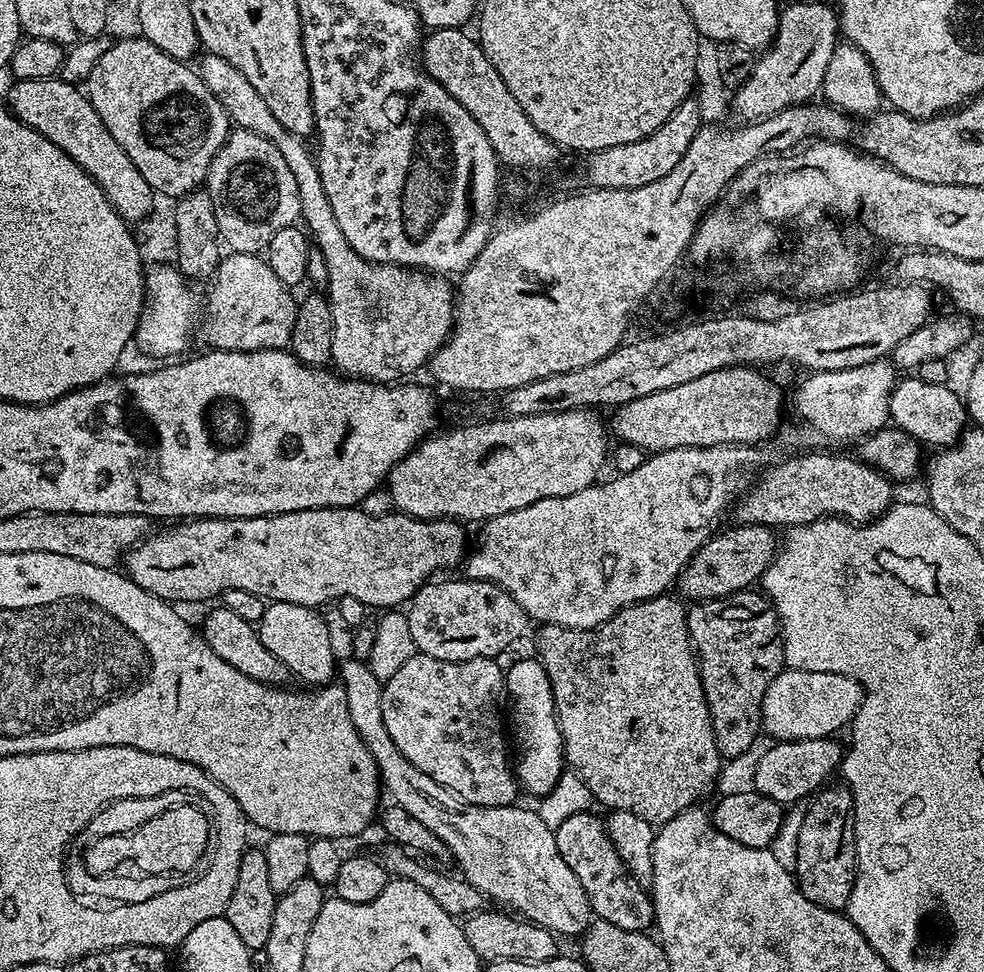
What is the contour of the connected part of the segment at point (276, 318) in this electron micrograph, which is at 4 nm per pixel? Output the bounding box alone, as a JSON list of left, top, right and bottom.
[204,252,298,352]

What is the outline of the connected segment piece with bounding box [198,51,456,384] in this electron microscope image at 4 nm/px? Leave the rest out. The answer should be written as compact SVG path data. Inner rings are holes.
M205 51L199 60L198 71L202 82L206 82L206 90L210 90L210 94L214 94L218 102L222 102L229 121L237 129L258 134L270 140L274 146L278 146L282 158L286 161L286 166L290 166L290 174L294 174L294 182L298 182L300 220L307 235L314 241L314 246L322 250L322 258L326 258L326 274L328 275L326 295L330 314L334 318L331 363L337 364L335 367L349 378L373 380L376 384L395 384L411 377L408 375L418 371L423 364L425 367L431 361L433 354L452 334L456 314L453 281L451 284L448 281L451 279L440 274L425 272L419 268L404 268L400 264L372 264L366 258L362 258L362 254L358 254L352 249L350 242L346 242L346 234L338 230L338 218L334 218L334 209L330 206L330 198L326 198L326 189L322 186L322 178L318 174L315 155L310 148L308 152L307 146L304 145L307 143L290 130L286 130L286 126L282 126L278 118L274 118L270 106L266 106L262 94L254 90L254 86L246 79L246 74L242 74L242 70L230 66L226 58L218 58L218 54L209 51Z

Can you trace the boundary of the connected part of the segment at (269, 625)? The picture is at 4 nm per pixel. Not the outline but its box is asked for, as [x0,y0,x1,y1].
[258,600,338,686]

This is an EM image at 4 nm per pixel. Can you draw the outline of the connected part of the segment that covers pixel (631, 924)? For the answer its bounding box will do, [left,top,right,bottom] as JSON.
[555,810,654,932]

